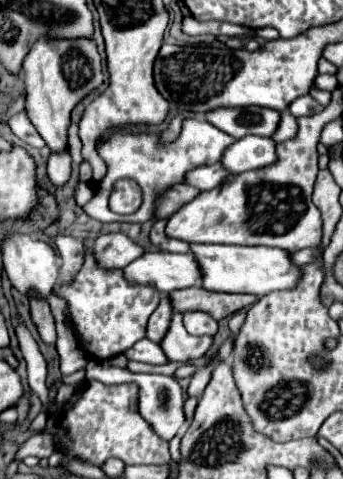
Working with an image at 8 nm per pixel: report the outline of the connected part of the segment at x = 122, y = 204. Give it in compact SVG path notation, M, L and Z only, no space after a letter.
M120 179L112 187L110 209L116 213L134 213L142 205L142 191L136 181Z

